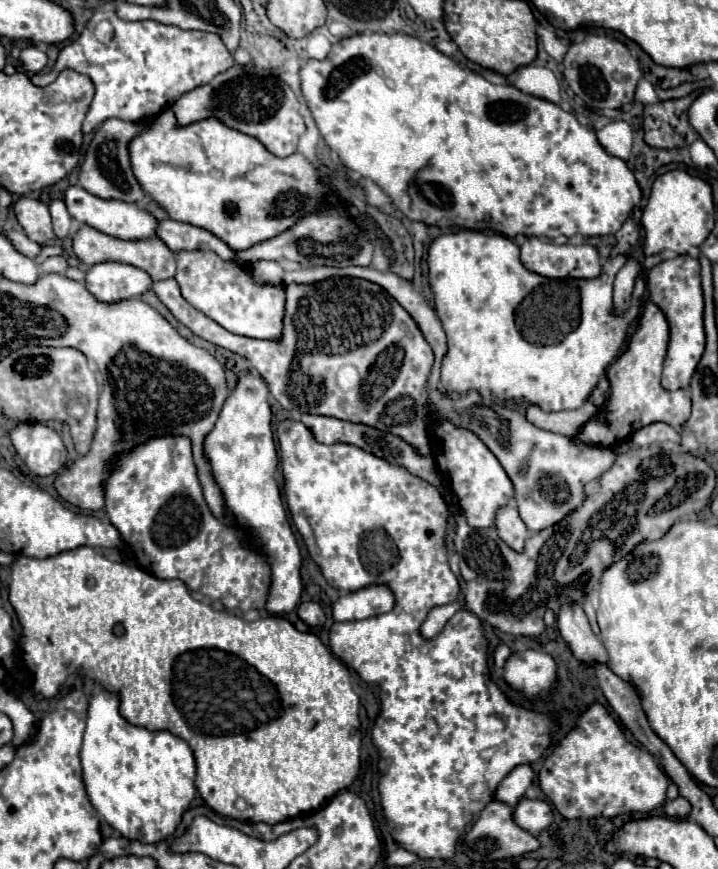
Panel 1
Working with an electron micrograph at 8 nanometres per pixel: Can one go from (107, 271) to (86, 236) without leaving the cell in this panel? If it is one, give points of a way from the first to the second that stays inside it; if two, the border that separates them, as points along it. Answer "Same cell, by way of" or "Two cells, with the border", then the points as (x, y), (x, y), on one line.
Two cells, with the border (86, 268), (102, 262), (121, 262), (122, 264), (136, 266), (136, 268), (140, 268), (140, 270), (144, 270), (147, 273)

